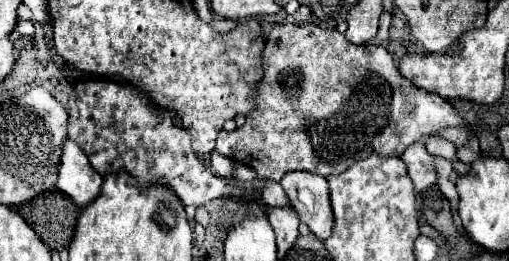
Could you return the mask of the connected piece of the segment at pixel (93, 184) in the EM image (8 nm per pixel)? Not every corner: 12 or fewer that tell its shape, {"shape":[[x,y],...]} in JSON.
{"shape":[[62,144],[56,188],[78,206],[100,192],[102,176],[78,144]]}

